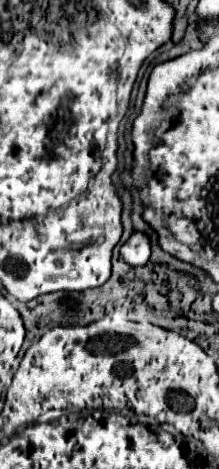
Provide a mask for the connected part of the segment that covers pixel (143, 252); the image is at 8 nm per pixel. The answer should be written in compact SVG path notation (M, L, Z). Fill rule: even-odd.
M132 232L132 236L122 244L120 254L124 256L126 264L130 264L130 266L134 266L134 268L144 266L152 254L150 238L144 232Z

